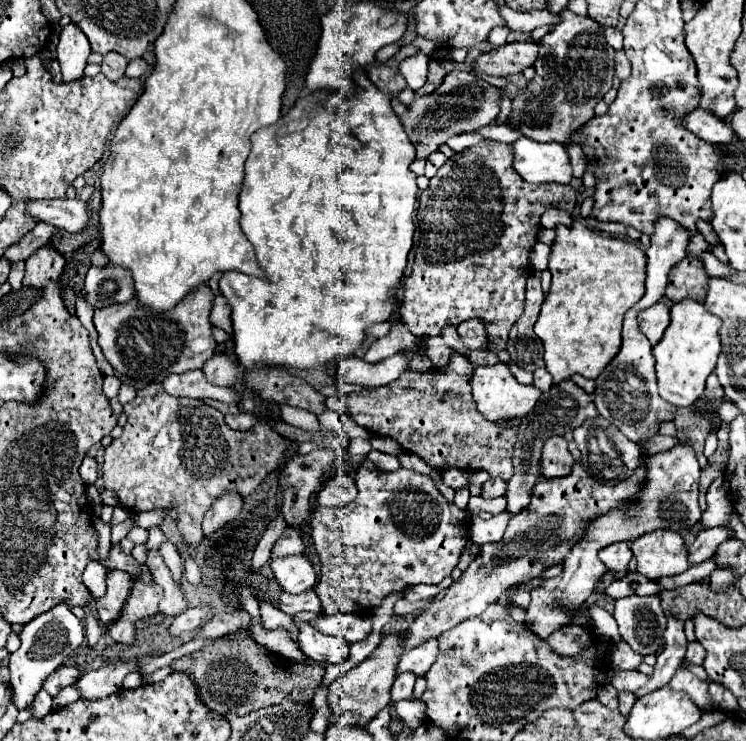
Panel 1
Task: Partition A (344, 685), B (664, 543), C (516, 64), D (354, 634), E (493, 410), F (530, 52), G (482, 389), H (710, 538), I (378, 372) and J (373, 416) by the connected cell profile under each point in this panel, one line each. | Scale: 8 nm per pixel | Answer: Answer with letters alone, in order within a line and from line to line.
A
B
C F
D
E G
H
I
J

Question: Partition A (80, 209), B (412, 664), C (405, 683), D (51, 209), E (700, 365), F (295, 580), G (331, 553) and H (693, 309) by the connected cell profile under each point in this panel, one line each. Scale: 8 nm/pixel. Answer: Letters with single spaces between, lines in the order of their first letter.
A D
B
C
E H
F
G

